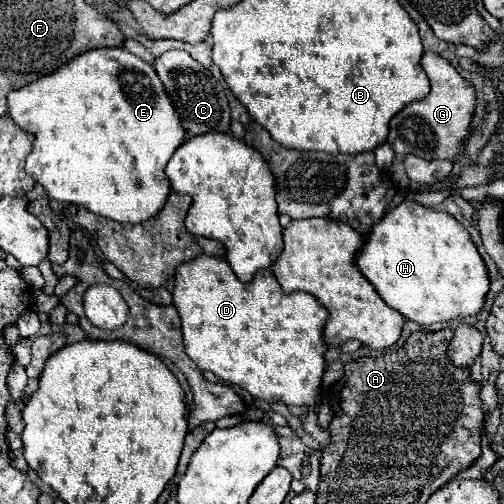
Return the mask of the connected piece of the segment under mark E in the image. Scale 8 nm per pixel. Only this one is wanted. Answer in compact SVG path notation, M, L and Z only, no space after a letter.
M97 48L97 50L91 50L91 52L85 52L85 54L77 56L77 60L71 60L71 64L65 64L63 68L59 68L51 76L45 76L45 78L41 78L37 82L31 82L31 84L15 90L15 92L9 92L7 100L9 100L11 118L23 130L35 134L33 154L27 156L25 172L35 182L39 182L45 188L45 192L47 192L47 196L51 200L85 206L87 210L91 210L91 212L95 212L95 214L99 214L103 218L121 222L121 224L141 224L145 220L151 220L163 208L163 204L167 202L167 196L171 194L171 182L165 176L165 166L167 166L169 158L173 156L173 152L187 140L187 132L185 132L185 128L183 128L183 124L179 120L179 114L177 114L173 102L169 100L169 96L167 96L159 76L155 74L155 68L151 64L143 62L141 58L137 58L135 54L131 54L131 52L123 50L123 48Z

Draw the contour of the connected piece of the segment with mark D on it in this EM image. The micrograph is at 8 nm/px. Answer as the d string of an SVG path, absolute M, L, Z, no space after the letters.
M203 254L177 268L173 300L181 316L185 352L199 370L209 370L217 378L245 388L253 398L263 402L281 400L287 406L305 408L317 404L325 372L327 344L323 344L323 328L327 322L327 308L315 296L307 292L285 294L269 268L259 270L251 282L239 282L227 260Z

